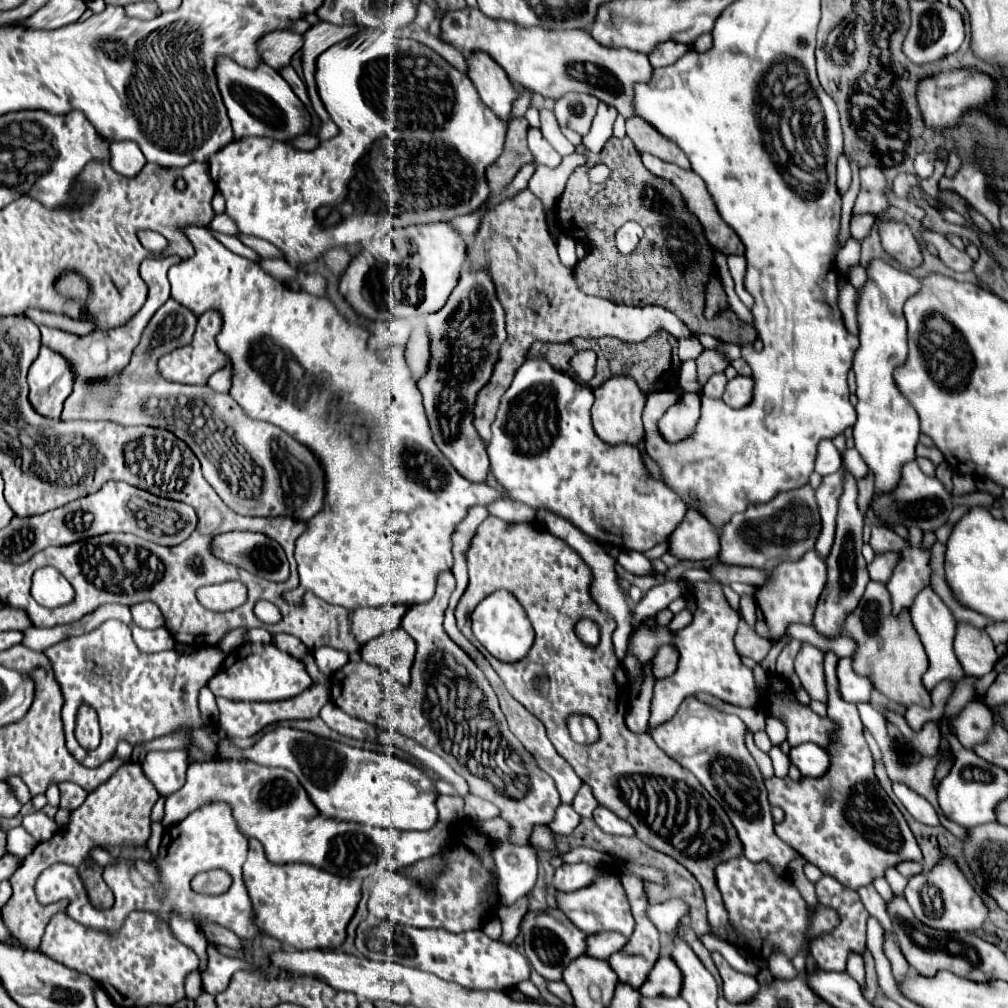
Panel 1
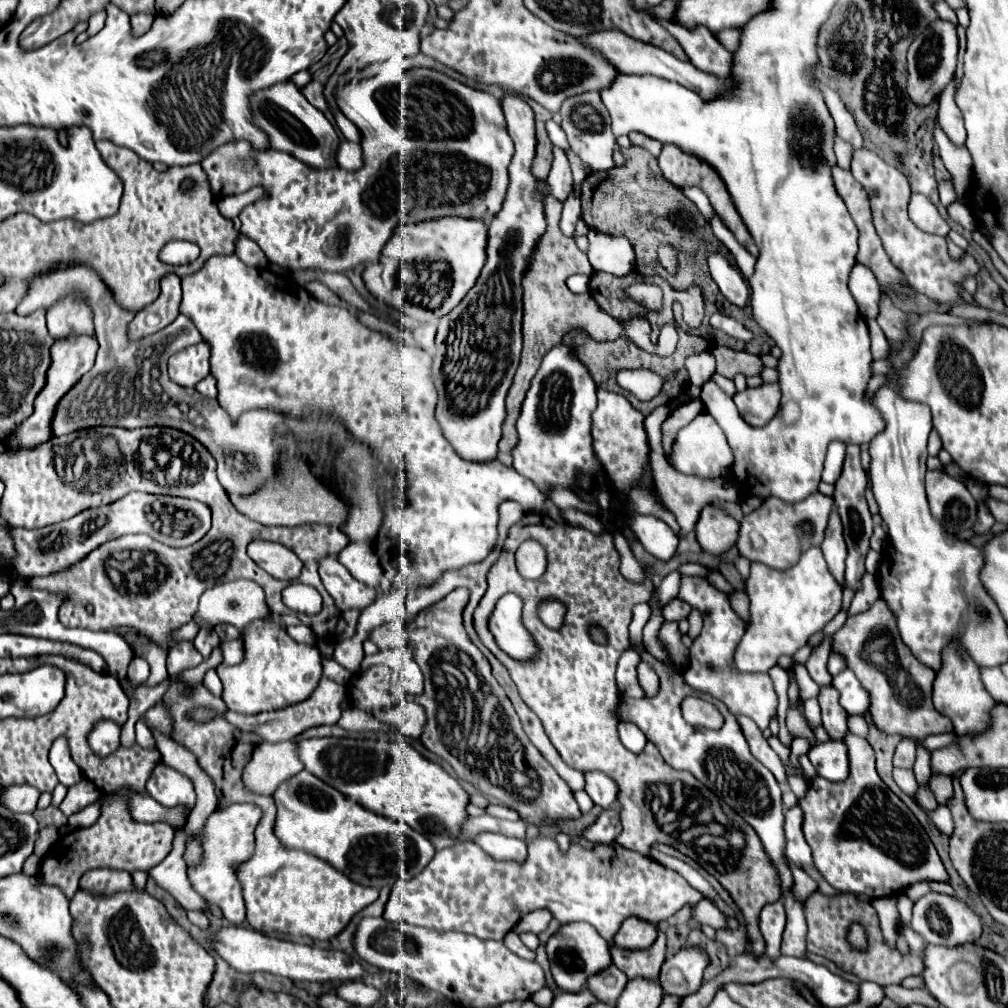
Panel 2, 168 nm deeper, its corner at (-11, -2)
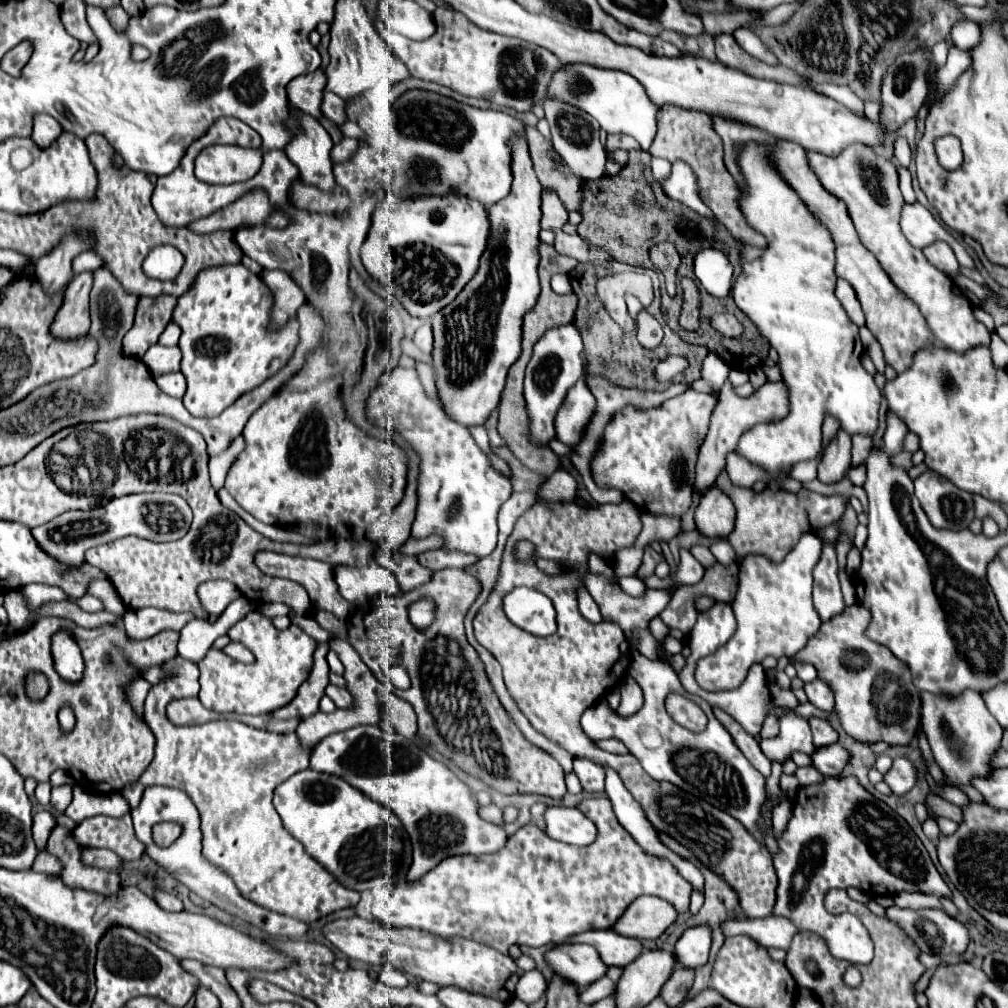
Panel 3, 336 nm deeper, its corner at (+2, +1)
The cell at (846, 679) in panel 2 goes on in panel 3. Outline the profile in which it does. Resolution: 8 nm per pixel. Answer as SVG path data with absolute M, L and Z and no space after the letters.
M817 678L817 680L809 682L809 684L805 684L805 692L807 692L807 698L809 698L811 704L815 704L821 710L833 712L833 708L835 708L835 694L833 694L831 686L825 680Z

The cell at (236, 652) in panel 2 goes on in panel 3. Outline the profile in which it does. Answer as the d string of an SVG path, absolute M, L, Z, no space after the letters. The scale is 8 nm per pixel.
M229 642L223 652L233 658L233 660L239 660L239 662L251 662L253 660L253 654L243 646L243 644L237 644L237 642Z

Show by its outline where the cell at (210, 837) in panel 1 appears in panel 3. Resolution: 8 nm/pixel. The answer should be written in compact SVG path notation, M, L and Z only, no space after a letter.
M43 850L43 852L37 854L32 869L37 870L37 872L45 872L45 874L55 874L55 876L59 876L61 870L63 870L63 864L59 862L59 858L55 858L55 856L49 854L47 850Z

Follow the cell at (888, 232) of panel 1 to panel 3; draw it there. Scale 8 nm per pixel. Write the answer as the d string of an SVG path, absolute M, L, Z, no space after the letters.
M853 144L845 148L837 158L809 152L809 164L815 168L821 184L835 196L847 202L849 216L859 232L861 242L883 262L885 272L891 280L919 306L931 332L937 336L941 346L955 352L965 352L979 344L991 342L991 332L973 318L971 302L965 292L941 270L937 270L919 248L913 248L899 228L899 204L903 202L899 190L899 178L895 166L871 152L865 144Z

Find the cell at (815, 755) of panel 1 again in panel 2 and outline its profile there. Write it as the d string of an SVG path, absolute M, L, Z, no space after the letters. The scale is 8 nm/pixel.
M842 741L818 743L808 751L818 775L828 781L844 781L848 777L848 749Z

